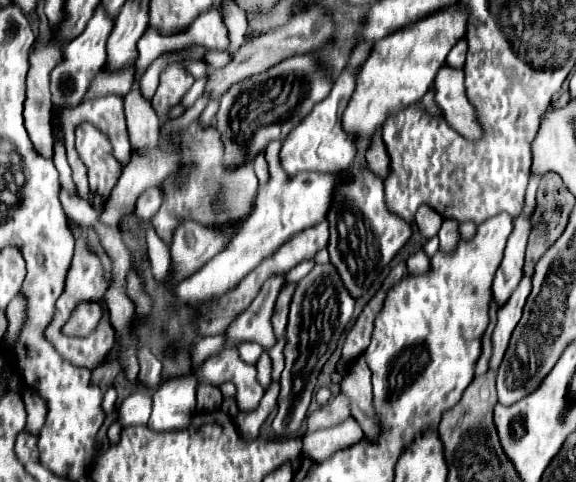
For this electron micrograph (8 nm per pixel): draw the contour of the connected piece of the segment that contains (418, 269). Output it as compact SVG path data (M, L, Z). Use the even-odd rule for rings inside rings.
M423 251L411 255L409 261L407 261L407 271L409 271L409 275L423 275L423 273L427 273L429 269L431 269L431 259L429 259Z

